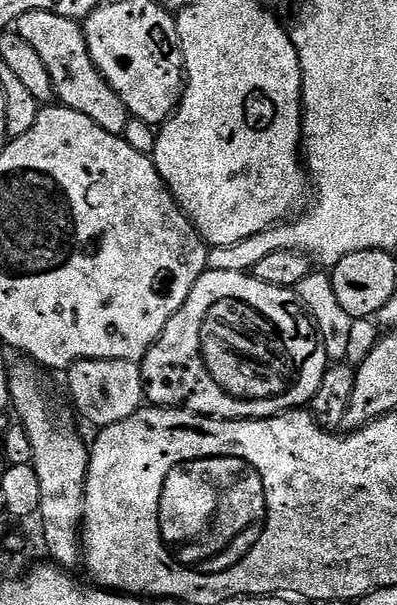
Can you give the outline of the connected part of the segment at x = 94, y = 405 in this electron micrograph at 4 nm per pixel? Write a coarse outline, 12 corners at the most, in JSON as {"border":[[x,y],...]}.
{"border":[[85,359],[66,370],[75,409],[94,427],[144,408],[134,361]]}

